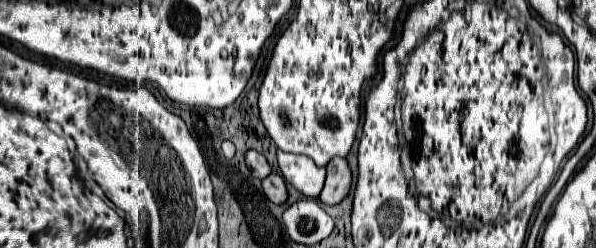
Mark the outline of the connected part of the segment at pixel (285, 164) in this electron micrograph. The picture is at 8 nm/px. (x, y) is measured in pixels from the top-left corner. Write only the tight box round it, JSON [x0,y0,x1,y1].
[276,150,326,198]

